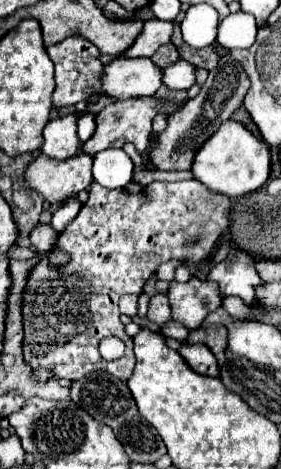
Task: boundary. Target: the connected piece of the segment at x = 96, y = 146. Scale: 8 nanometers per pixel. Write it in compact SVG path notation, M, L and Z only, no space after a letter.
M140 98L140 100L124 100L124 102L112 102L96 116L96 132L90 140L82 144L82 152L94 156L100 150L106 148L122 148L126 142L132 142L140 154L146 152L146 142L150 136L150 122L160 110L160 104L156 104L154 98Z

